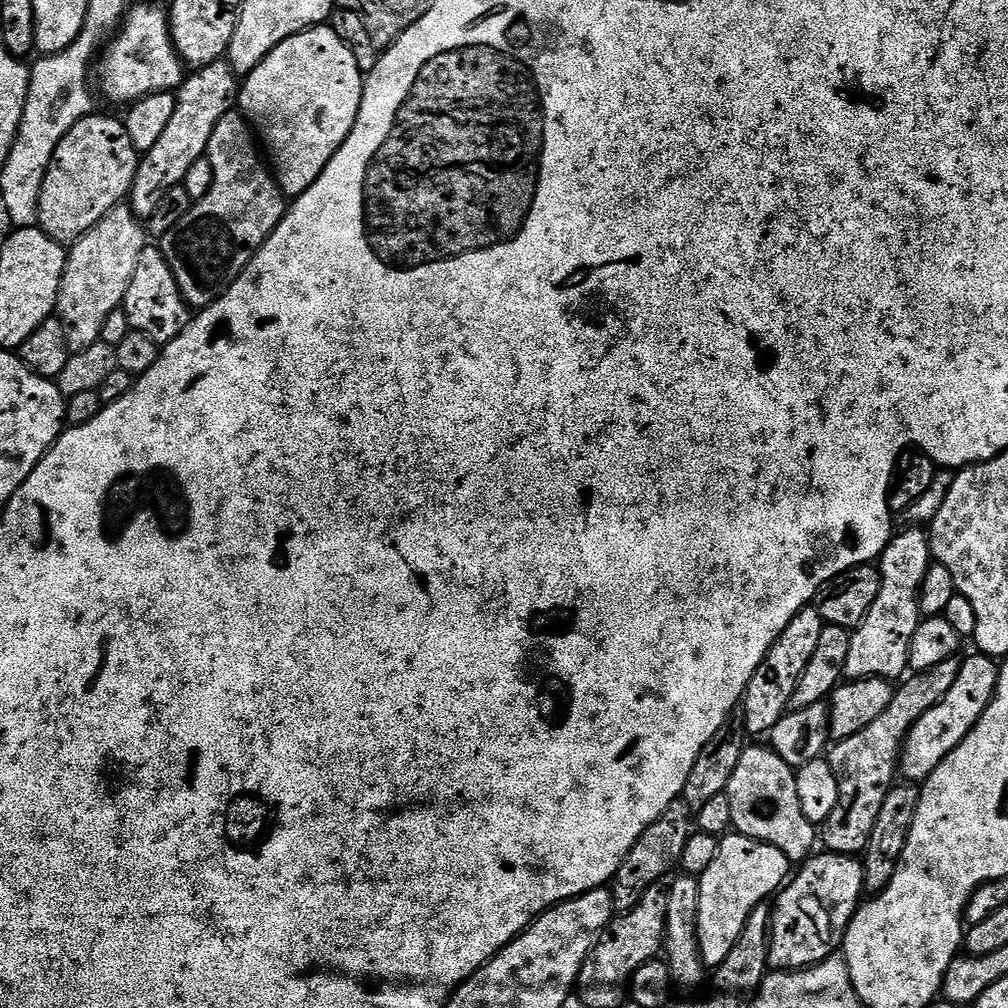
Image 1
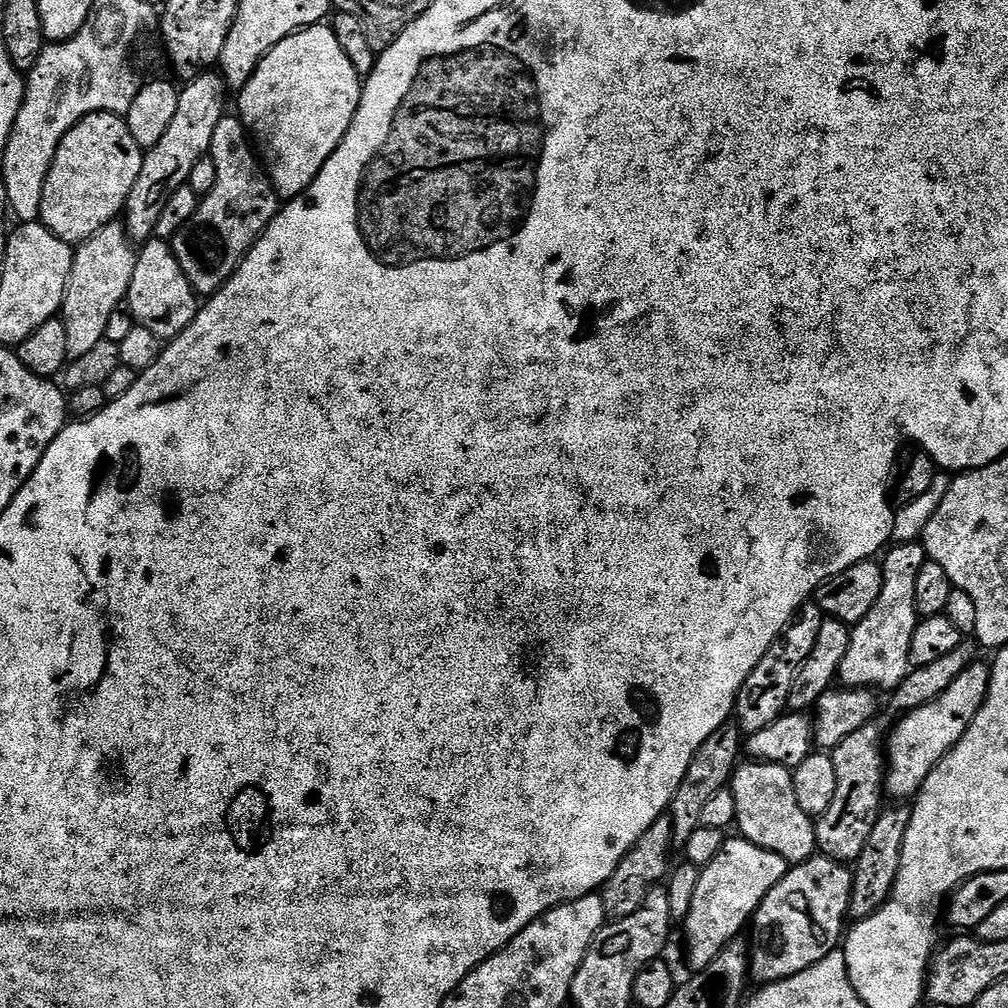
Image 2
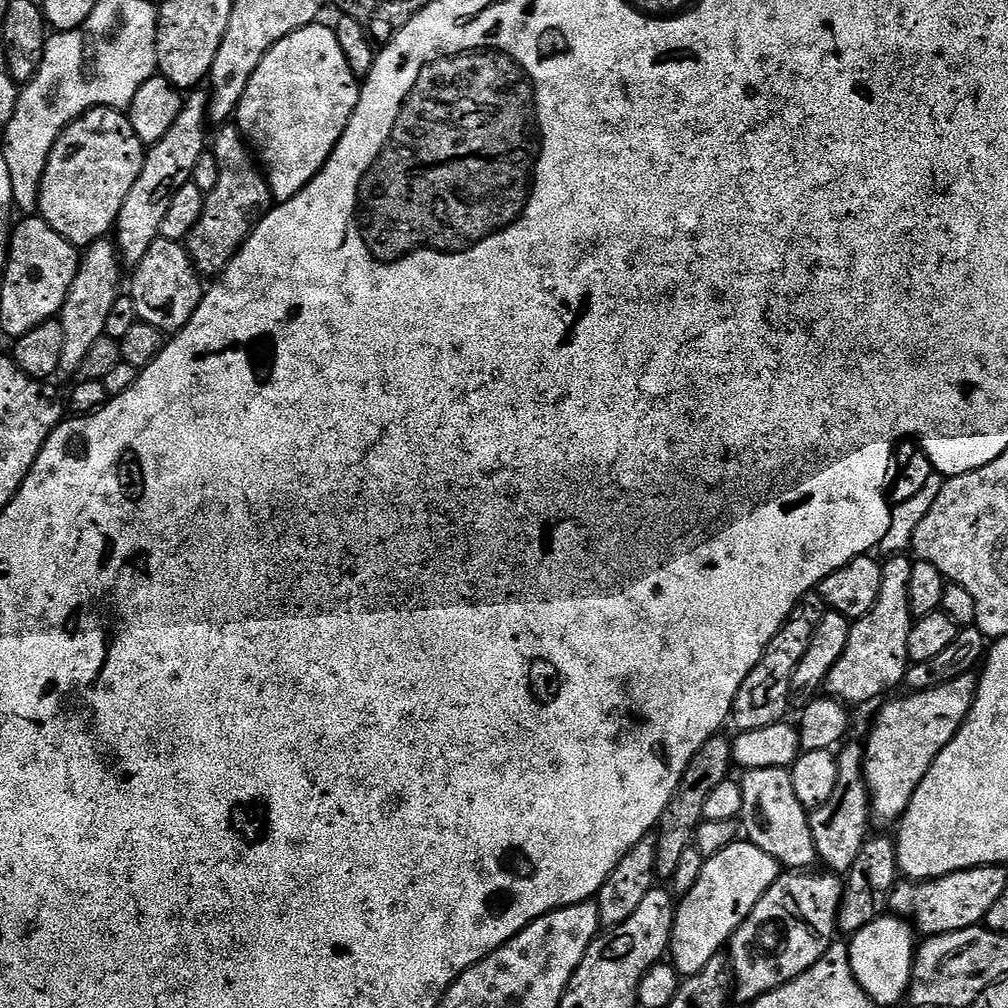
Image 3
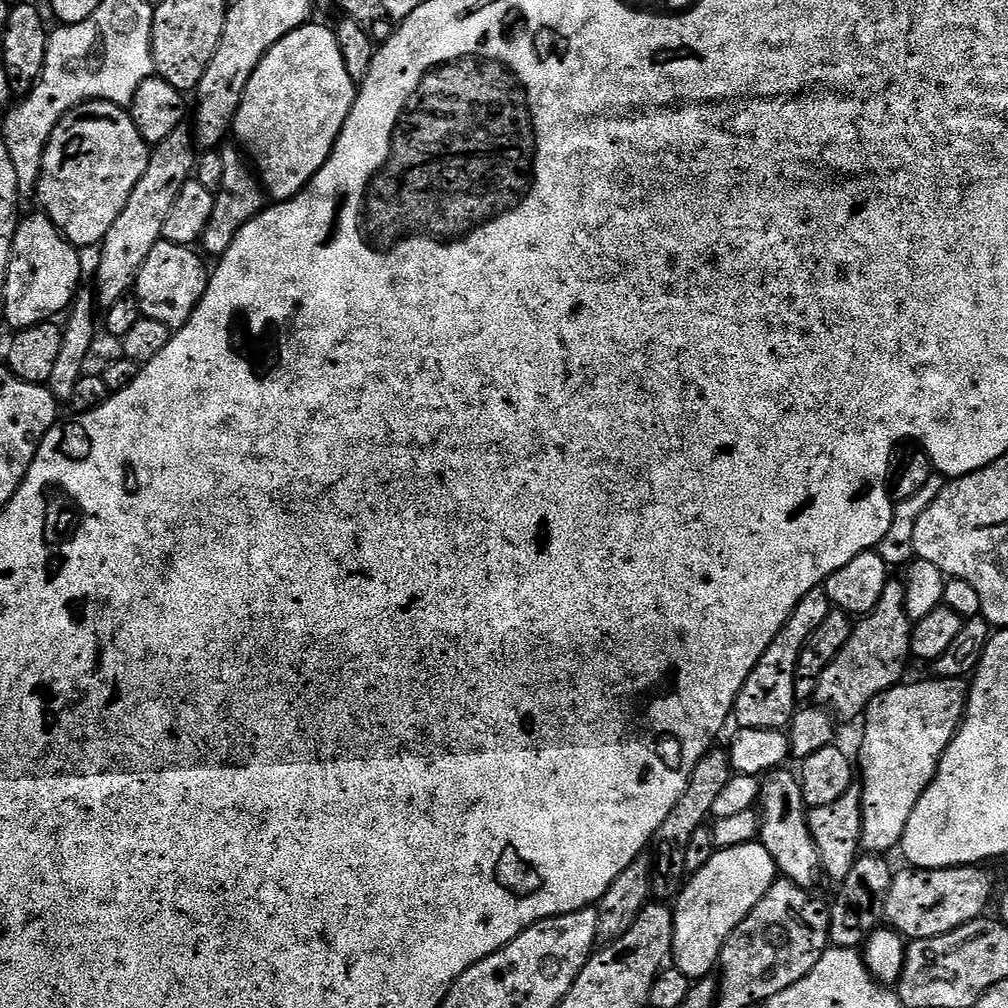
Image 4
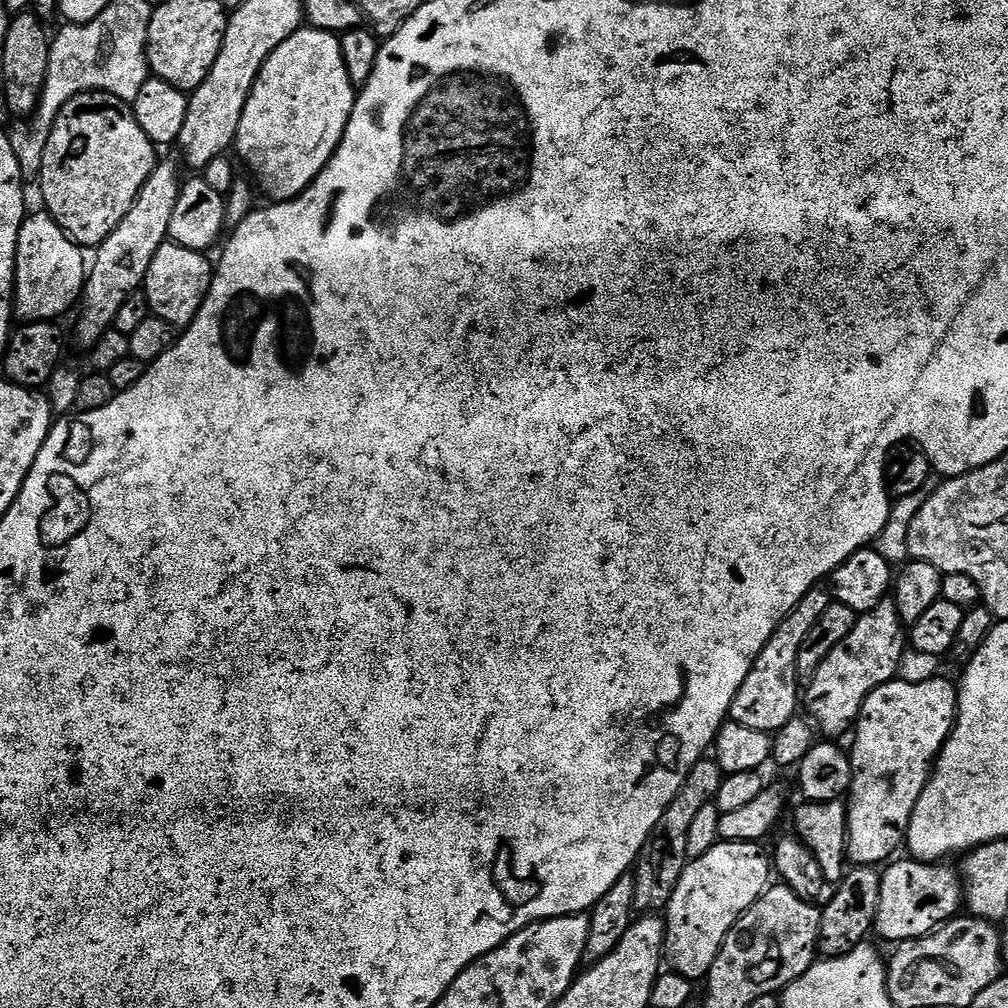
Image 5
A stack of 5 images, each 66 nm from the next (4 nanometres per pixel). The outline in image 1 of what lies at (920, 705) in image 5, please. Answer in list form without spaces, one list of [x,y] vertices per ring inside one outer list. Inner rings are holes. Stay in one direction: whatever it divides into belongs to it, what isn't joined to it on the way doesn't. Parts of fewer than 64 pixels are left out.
[[[975,654],[976,656],[964,656],[958,679],[954,686],[946,693],[946,698],[938,702],[918,722],[912,724],[908,736],[904,740],[904,748],[900,752],[900,767],[903,779],[908,782],[923,782],[928,775],[940,765],[942,758],[950,754],[950,750],[957,748],[970,734],[970,730],[982,718],[982,714],[990,706],[992,696],[996,693],[996,683],[1000,677],[1000,669],[997,661],[991,656]]]

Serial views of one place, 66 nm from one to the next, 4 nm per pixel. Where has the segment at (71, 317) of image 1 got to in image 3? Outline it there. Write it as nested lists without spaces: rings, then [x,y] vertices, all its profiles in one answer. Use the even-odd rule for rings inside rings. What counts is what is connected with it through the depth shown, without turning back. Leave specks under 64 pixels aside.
[[[111,239],[96,240],[83,249],[80,256],[80,268],[76,271],[74,282],[66,294],[66,302],[60,307],[58,317],[66,343],[62,345],[62,362],[59,375],[75,377],[80,371],[86,353],[104,336],[106,318],[114,307],[120,284],[116,281],[118,249]]]

